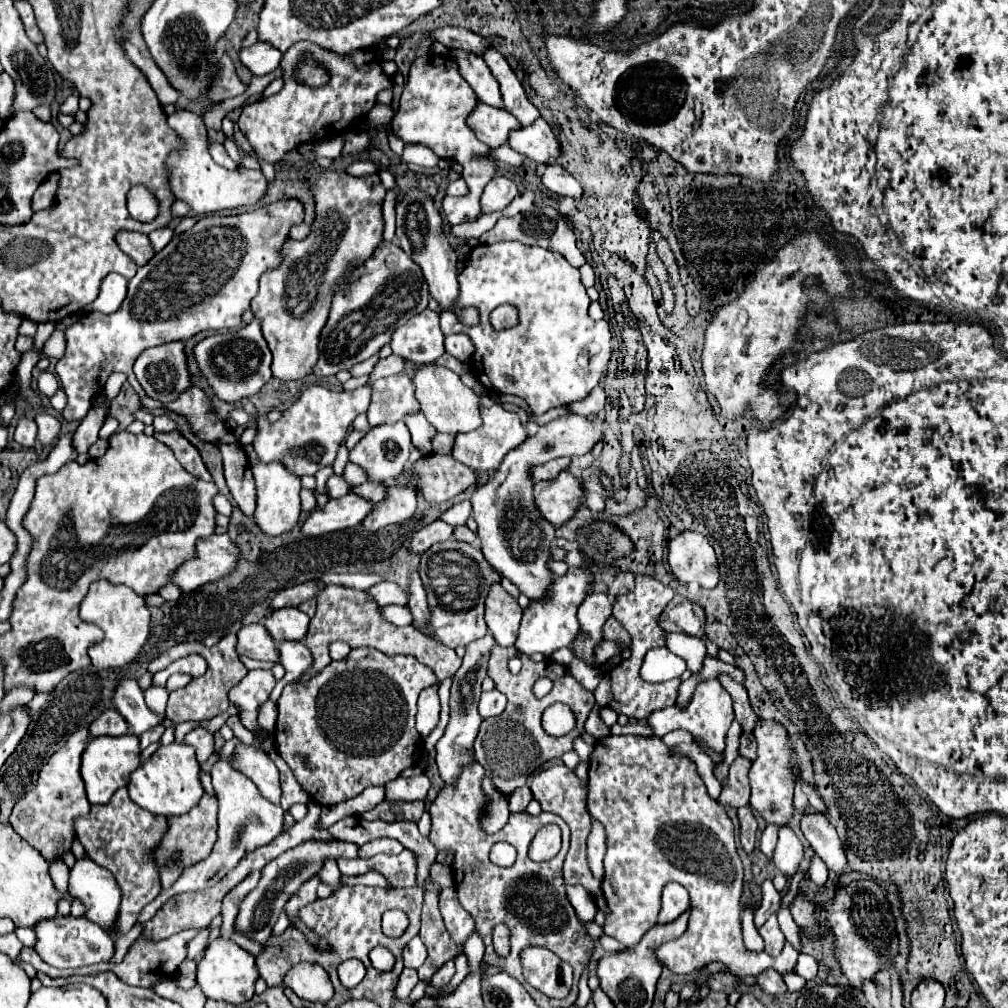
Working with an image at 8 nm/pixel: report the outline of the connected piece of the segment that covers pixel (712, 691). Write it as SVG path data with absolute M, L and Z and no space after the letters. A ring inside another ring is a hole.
M713 679L709 682L701 682L695 688L687 706L669 706L663 710L654 711L645 722L651 726L653 734L657 734L657 736L665 736L671 730L683 728L683 730L691 732L695 736L695 740L699 740L699 738L705 740L713 750L717 750L721 754L725 748L725 734L733 720L735 720L735 716L733 716L731 696L719 684L719 680Z

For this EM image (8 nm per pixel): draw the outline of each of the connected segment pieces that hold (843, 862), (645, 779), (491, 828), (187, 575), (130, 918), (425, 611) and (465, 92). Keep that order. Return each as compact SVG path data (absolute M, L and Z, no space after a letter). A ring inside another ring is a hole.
M809 814L803 816L801 830L827 868L837 876L843 876L847 868L847 856L833 824L823 814Z
M607 736L603 740L597 740L589 760L587 808L591 816L605 826L607 832L605 878L601 884L601 890L609 906L609 914L605 916L605 924L603 924L605 934L613 936L625 946L635 946L635 942L639 942L639 938L657 924L663 886L667 882L679 882L691 894L687 932L681 938L667 942L655 950L661 964L665 964L675 974L689 974L703 964L719 960L737 978L751 976L751 974L759 976L757 984L771 996L781 996L787 992L781 974L791 974L795 970L799 952L789 944L785 944L785 936L779 928L777 914L773 914L759 928L759 934L765 940L767 953L751 952L745 948L741 936L741 906L739 906L741 892L743 892L743 864L735 848L733 822L729 820L725 810L707 794L703 778L697 772L697 764L689 756L677 754L657 736Z
M483 776L483 790L487 794L489 804L487 810L483 812L481 827L488 834L498 832L505 826L509 819L508 799L503 792L499 792L489 776Z
M213 534L199 538L195 544L195 556L185 560L175 572L171 572L171 584L183 592L191 592L215 578L221 578L235 570L239 550L231 544L227 534Z
M119 788L111 802L91 806L91 812L87 818L79 818L75 824L77 838L85 848L87 858L91 858L95 864L107 868L113 872L113 876L119 882L119 888L123 892L121 912L119 912L119 932L129 932L133 924L137 922L137 916L145 904L149 904L159 892L159 870L155 866L155 860L151 858L151 846L159 844L159 838L163 838L167 824L163 816L151 814L147 810L141 810L127 794L127 788Z
M415 570L409 578L409 600L407 600L407 608L413 614L413 622L417 622L417 628L423 630L423 626L429 620L429 608L427 608L427 598L425 598L425 588L421 586L421 578L419 572Z
M421 56L411 64L411 72L401 94L401 106L391 120L391 132L401 138L405 144L423 144L431 148L439 158L453 160L463 166L463 178L467 182L467 196L447 196L443 200L443 214L451 224L459 224L463 220L475 220L481 212L479 196L483 186L495 174L495 162L487 160L485 154L489 146L479 142L471 128L465 124L467 114L473 110L477 102L471 86L461 78L455 60L445 56ZM483 156L483 158L477 158Z

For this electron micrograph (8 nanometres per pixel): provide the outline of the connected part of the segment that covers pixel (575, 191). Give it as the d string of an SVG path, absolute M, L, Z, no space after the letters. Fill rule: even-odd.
M545 164L545 172L539 176L541 178L541 184L559 194L559 196L571 196L571 198L579 198L581 196L581 186L579 182L565 170L561 168L559 164Z

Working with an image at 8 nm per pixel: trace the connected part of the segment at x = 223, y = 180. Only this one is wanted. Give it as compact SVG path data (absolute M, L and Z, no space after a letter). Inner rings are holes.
M179 110L167 116L167 124L177 132L177 138L181 142L179 148L173 150L165 160L167 182L171 184L169 190L177 200L189 204L193 216L259 204L267 192L267 180L257 170L227 170L215 164L207 152L207 128L201 116L189 110Z

